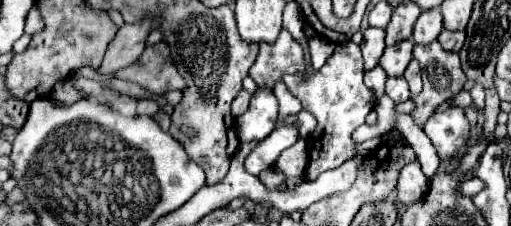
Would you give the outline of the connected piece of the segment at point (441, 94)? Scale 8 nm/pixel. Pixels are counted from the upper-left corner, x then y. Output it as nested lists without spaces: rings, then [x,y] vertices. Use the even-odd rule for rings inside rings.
[[[434,40],[434,42],[426,44],[426,46],[416,44],[416,46],[414,46],[414,60],[418,60],[418,64],[420,64],[420,68],[422,68],[424,90],[414,98],[416,110],[412,112],[412,116],[416,118],[416,122],[418,122],[420,126],[424,126],[424,122],[434,114],[434,110],[436,110],[440,104],[448,102],[450,98],[454,98],[454,96],[462,90],[462,86],[464,86],[464,82],[466,82],[466,76],[464,76],[464,72],[462,72],[462,68],[460,68],[460,58],[458,58],[458,54],[452,54],[452,52],[440,48],[440,42],[438,42],[438,40]]]

